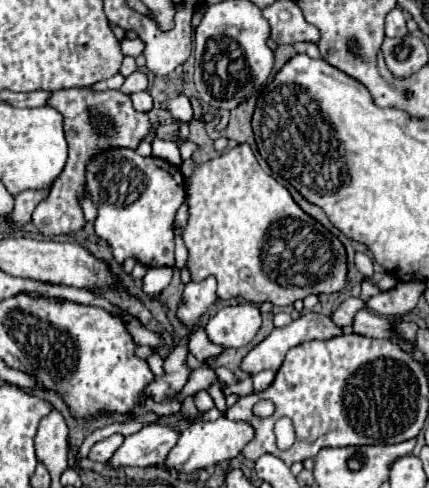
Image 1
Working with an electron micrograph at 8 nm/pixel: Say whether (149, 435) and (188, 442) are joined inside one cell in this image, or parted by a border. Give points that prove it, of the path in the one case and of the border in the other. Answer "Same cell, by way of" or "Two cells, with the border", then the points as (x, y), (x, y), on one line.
Two cells, with the border (165, 469), (166, 458), (169, 456), (170, 450), (172, 450), (172, 448), (176, 446), (179, 434)

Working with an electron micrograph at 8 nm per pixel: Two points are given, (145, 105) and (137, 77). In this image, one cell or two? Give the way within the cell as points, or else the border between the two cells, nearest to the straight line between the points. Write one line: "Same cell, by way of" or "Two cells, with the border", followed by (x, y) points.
Two cells, with the border (130, 95), (135, 94), (136, 92), (143, 92), (146, 89)

